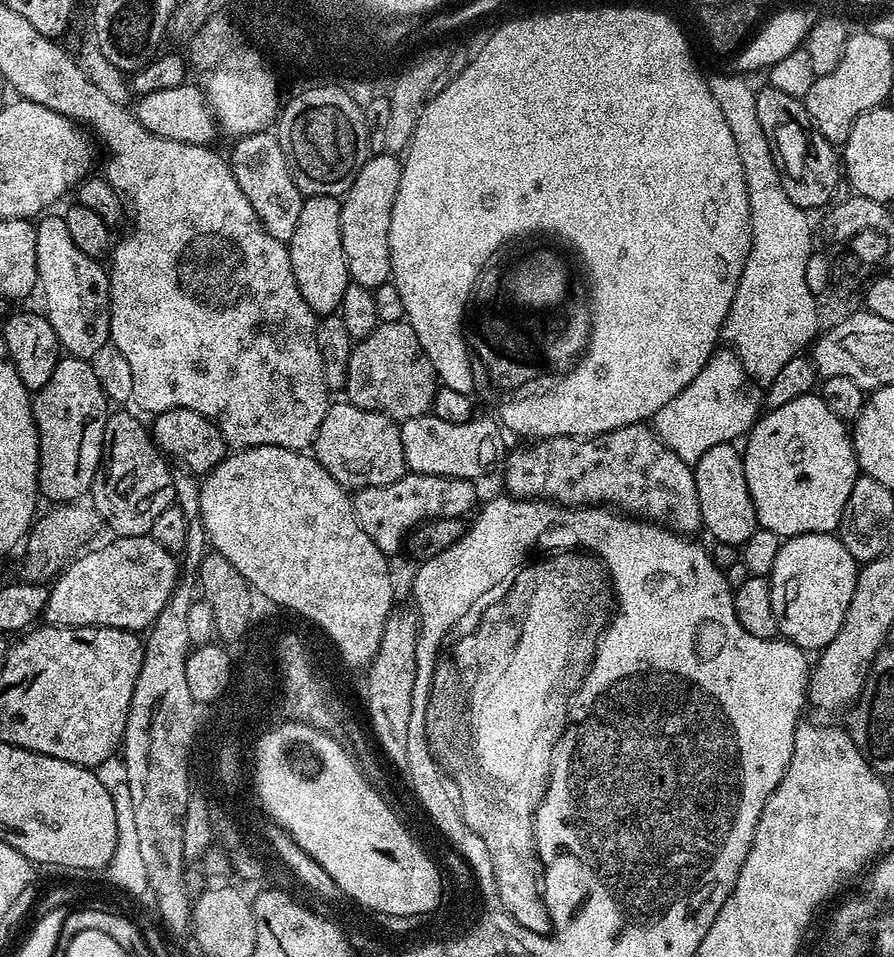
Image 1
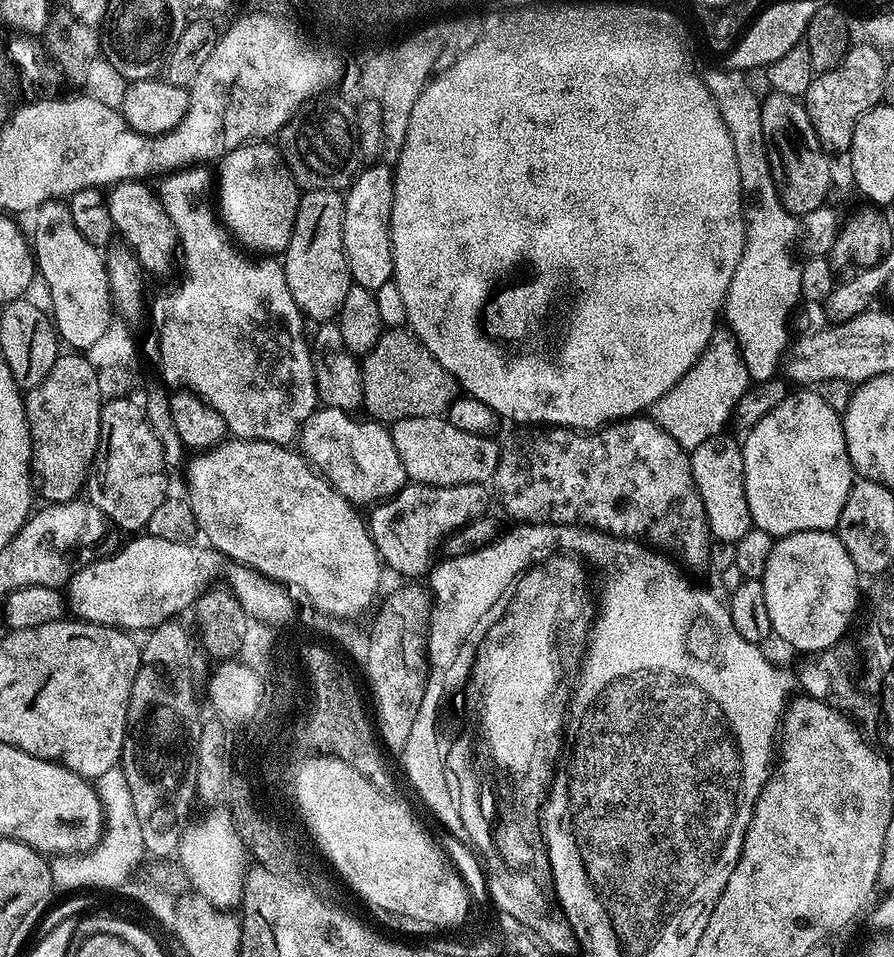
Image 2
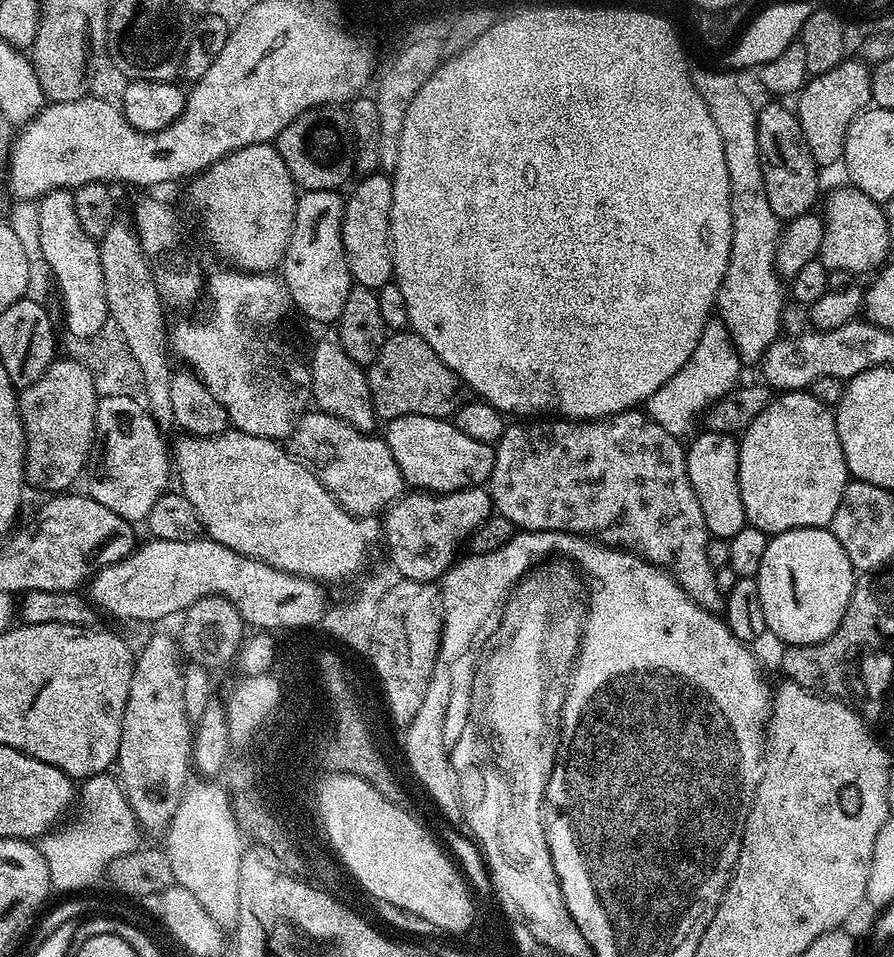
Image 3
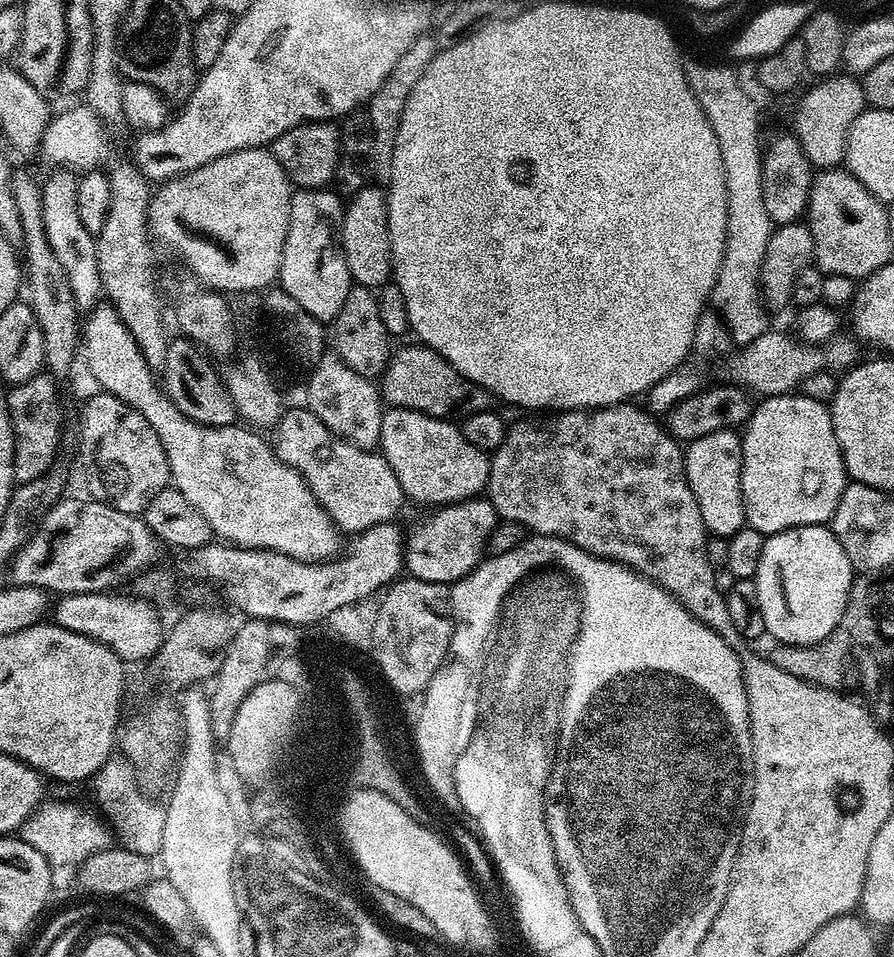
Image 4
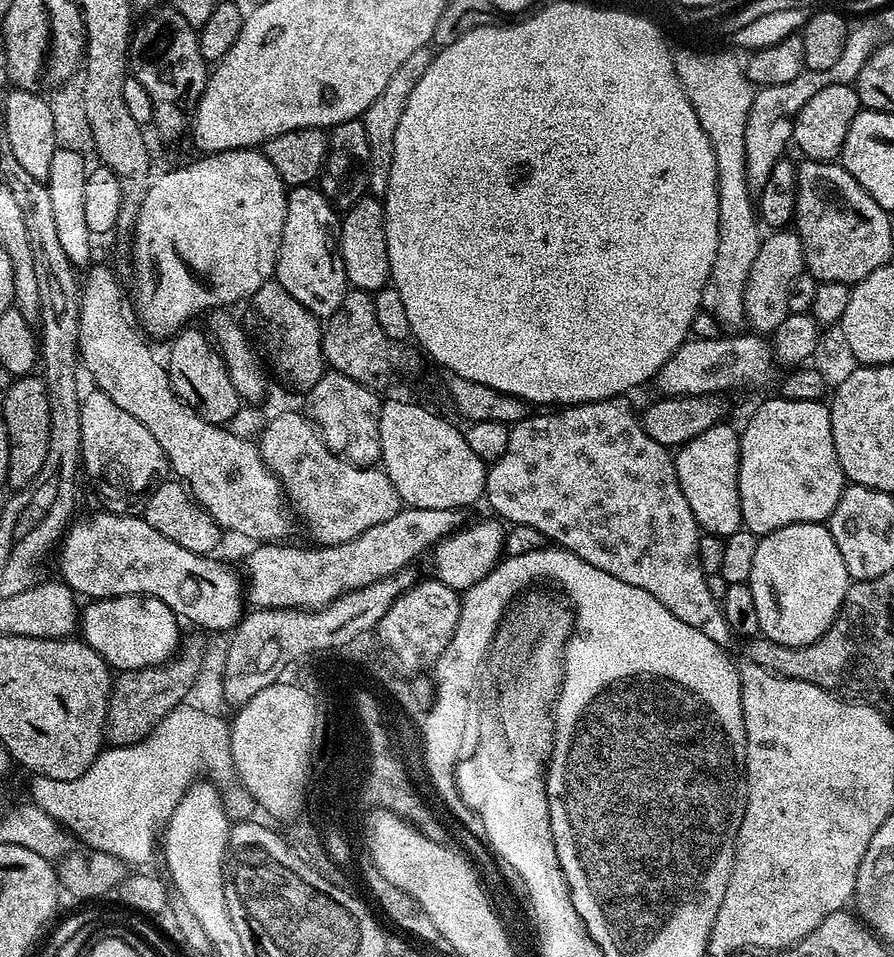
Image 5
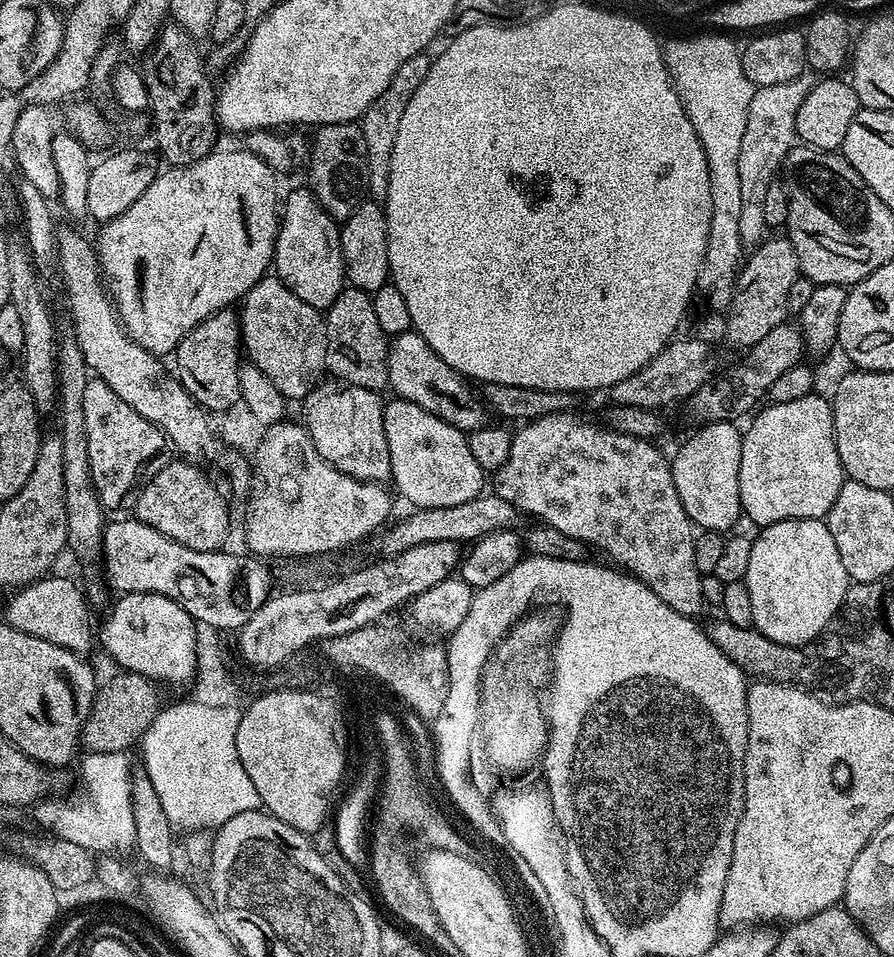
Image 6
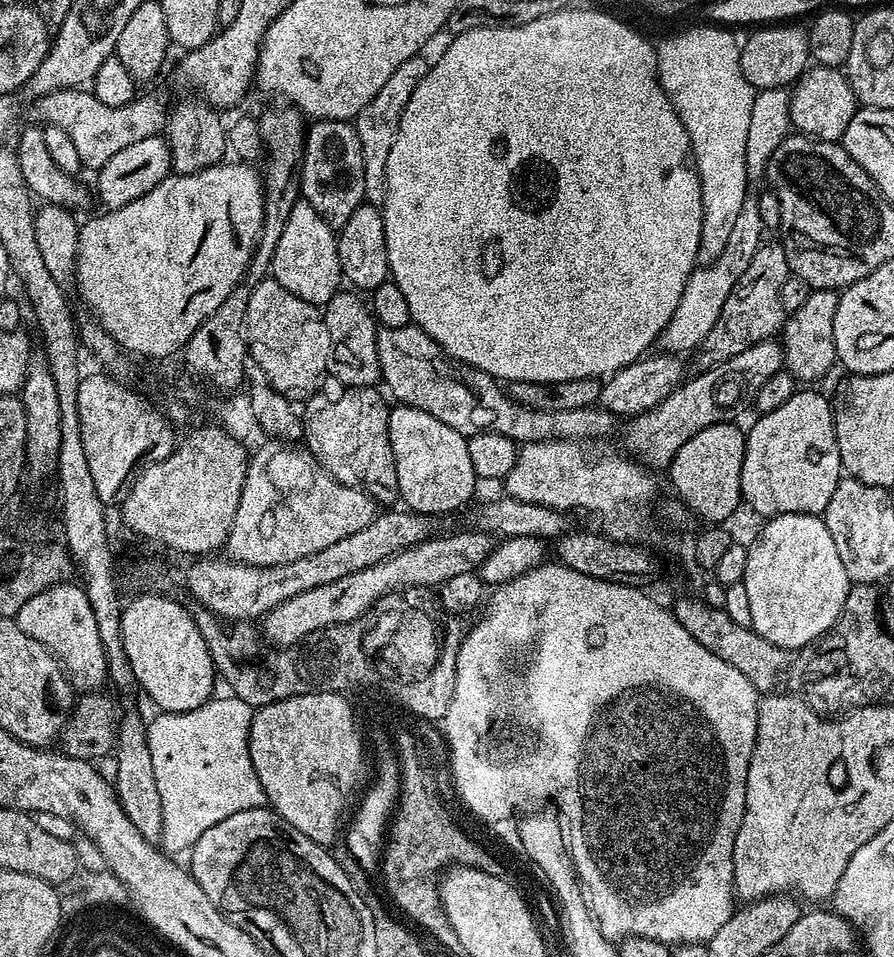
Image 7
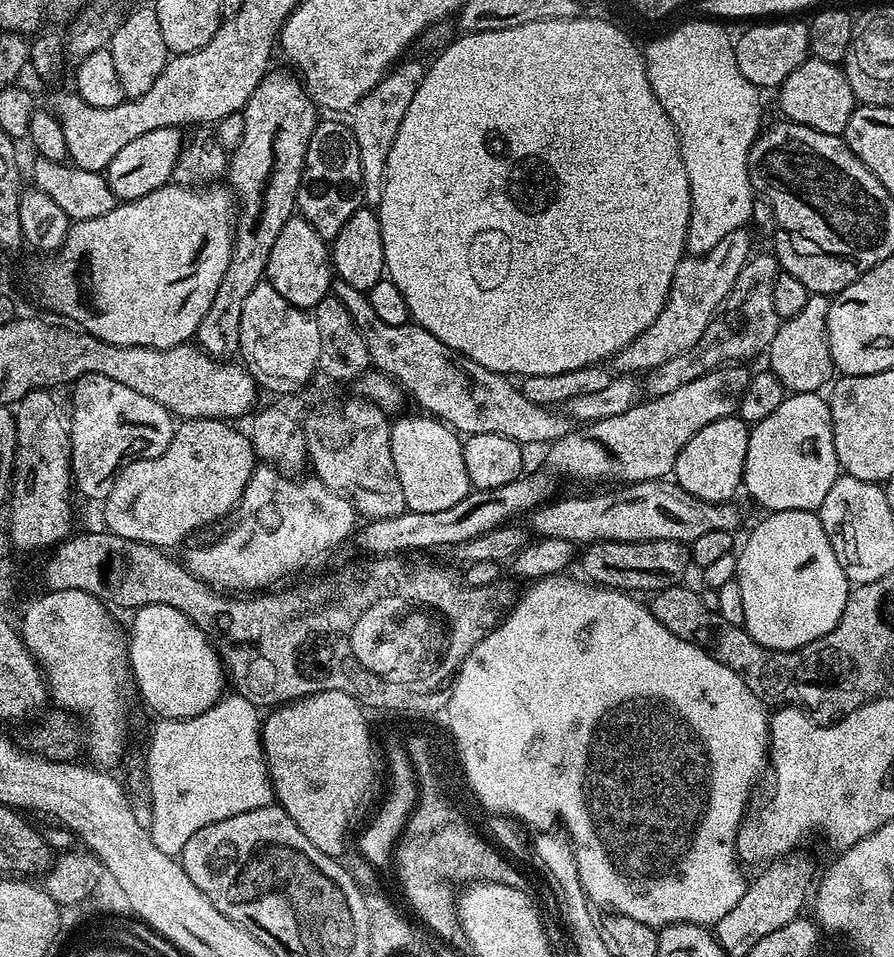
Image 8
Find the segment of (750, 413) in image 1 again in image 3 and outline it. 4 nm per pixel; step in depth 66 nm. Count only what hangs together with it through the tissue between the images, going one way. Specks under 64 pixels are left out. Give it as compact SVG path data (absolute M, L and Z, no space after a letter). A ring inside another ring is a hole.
M710 318L686 366L682 366L682 370L678 370L678 374L674 374L670 382L658 386L658 390L650 394L650 398L646 401L646 411L654 422L670 430L670 434L681 438L687 437L693 431L692 422L696 415L698 418L709 405L721 400L731 388L737 387L739 380L736 379L739 378L740 371L742 371L740 356L736 353L727 326L719 318Z

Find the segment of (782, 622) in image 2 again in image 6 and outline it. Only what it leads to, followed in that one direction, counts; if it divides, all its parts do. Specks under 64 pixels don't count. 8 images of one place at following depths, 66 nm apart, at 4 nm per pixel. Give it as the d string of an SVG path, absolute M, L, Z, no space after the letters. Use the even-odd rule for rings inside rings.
M783 520L759 529L760 537L752 540L750 570L746 570L744 583L750 590L750 602L754 606L754 627L766 638L779 644L809 644L844 607L844 595L850 586L846 566L834 546L827 523L818 520Z

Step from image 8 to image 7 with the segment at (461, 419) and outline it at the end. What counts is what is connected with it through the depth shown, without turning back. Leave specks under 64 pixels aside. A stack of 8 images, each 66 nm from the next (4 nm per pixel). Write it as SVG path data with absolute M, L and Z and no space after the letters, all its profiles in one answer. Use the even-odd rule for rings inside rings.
M414 323L393 328L377 327L376 345L380 378L383 387L392 391L391 399L426 410L426 414L434 414L438 422L446 422L450 430L458 430L458 434L466 438L478 434L502 434L520 446L543 440L600 442L603 436L610 436L616 430L618 417L599 406L582 410L530 410L514 402L501 381L447 356L442 346Z

